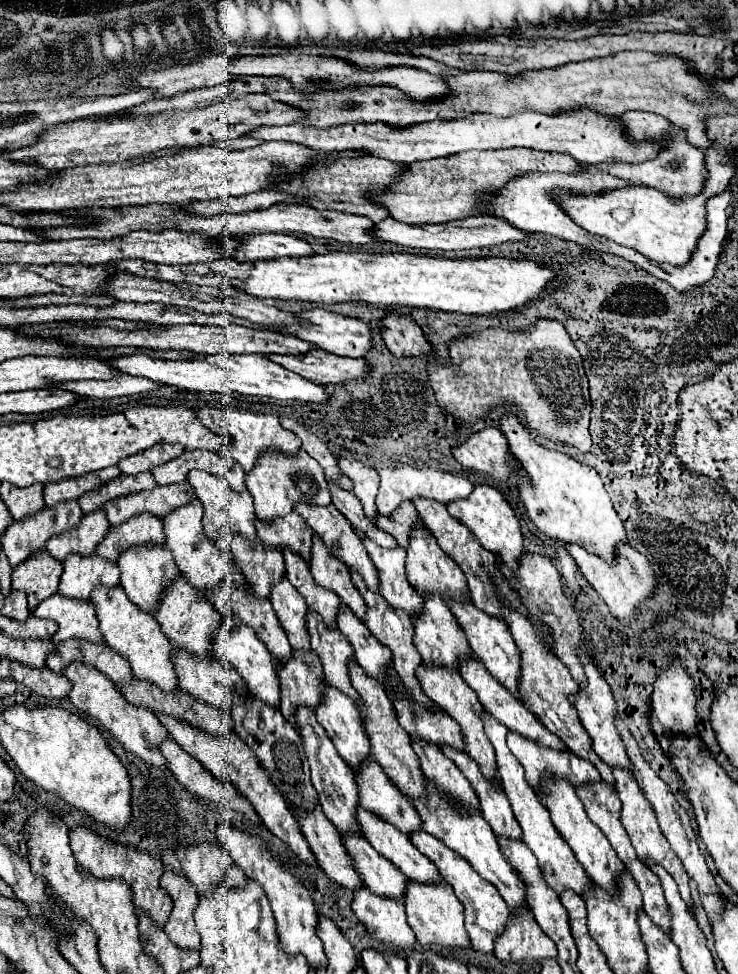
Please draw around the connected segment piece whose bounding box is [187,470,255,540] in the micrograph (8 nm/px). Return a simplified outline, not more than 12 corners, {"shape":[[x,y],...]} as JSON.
{"shape":[[191,470],[209,538],[227,524],[255,540],[251,494],[225,478]]}

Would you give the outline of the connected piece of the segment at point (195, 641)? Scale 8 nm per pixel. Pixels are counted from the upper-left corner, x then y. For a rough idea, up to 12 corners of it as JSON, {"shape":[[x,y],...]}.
{"shape":[[179,574],[153,616],[171,644],[211,656],[221,616]]}

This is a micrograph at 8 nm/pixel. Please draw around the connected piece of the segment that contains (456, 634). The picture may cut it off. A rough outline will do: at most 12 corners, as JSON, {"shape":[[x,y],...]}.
{"shape":[[425,596],[413,644],[427,666],[471,654],[441,596]]}

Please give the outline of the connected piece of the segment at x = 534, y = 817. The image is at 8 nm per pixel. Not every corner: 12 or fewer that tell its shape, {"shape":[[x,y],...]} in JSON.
{"shape":[[487,710],[501,786],[555,892],[587,892],[591,880],[511,756],[507,728]]}

